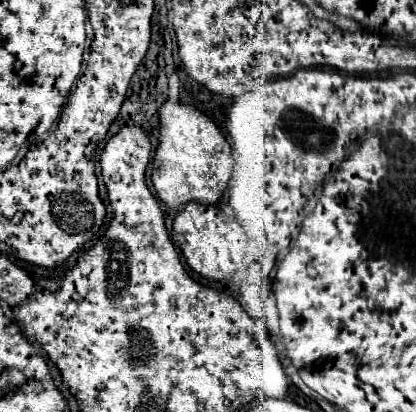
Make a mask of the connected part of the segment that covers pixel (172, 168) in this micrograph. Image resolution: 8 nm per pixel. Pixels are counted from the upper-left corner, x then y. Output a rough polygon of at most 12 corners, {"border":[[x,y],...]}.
{"border":[[191,105],[159,107],[157,199],[217,205],[233,171],[219,127]]}

